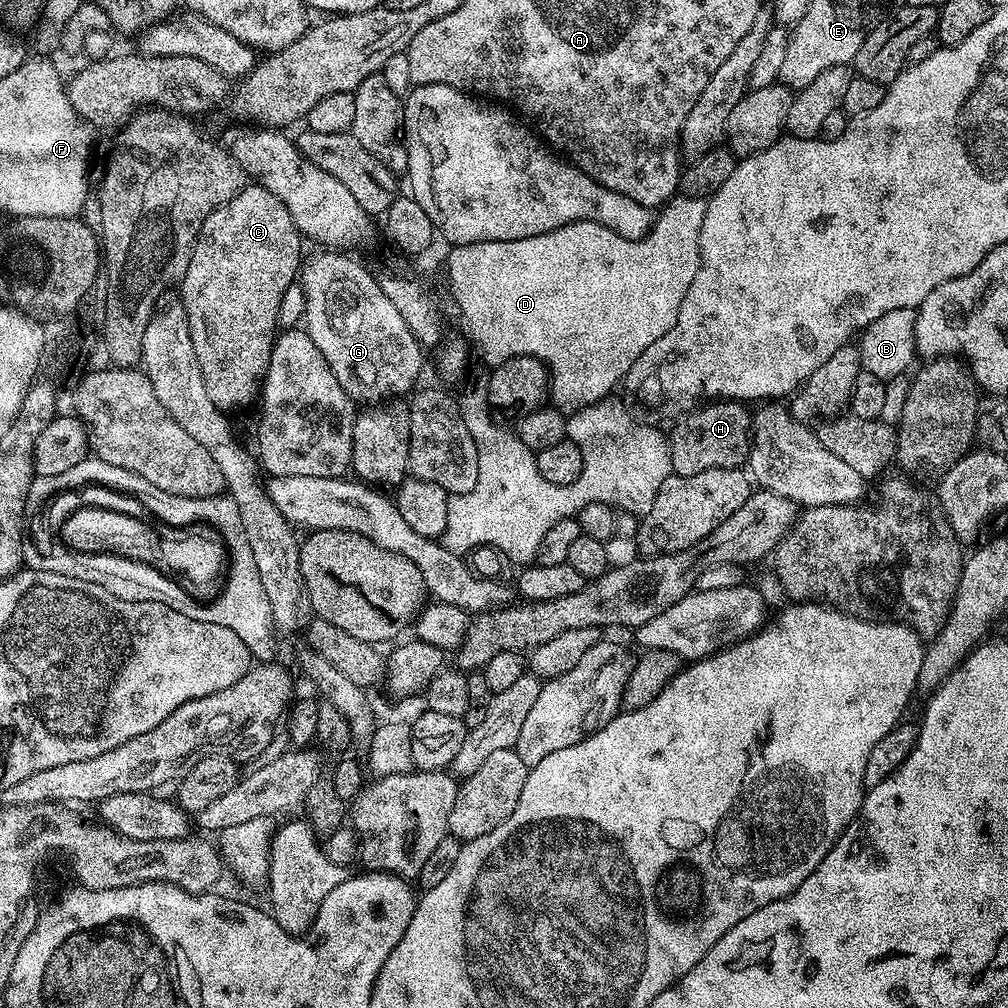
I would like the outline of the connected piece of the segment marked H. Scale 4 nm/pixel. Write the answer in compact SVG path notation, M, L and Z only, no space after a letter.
M721 399L719 402L705 403L695 410L679 417L668 436L670 462L677 476L702 474L711 468L738 468L747 465L752 449L753 413L747 412L743 403Z

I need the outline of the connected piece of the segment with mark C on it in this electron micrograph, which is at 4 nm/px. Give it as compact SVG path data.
M259 182L249 183L202 222L190 266L186 266L178 293L186 310L190 342L194 342L194 354L198 354L202 382L206 382L206 394L210 394L210 402L225 414L257 403L270 366L272 343L278 335L282 296L298 280L302 263L300 243L302 237L294 226L294 218L290 218L290 210L286 210L286 206L282 206L282 202Z

